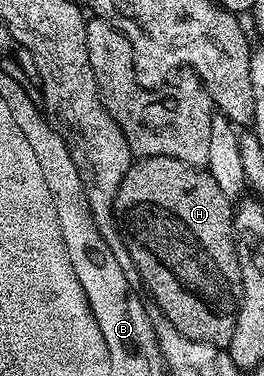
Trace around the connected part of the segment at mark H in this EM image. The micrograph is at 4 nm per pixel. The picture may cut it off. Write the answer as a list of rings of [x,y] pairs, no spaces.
[[[150,156],[149,158],[138,158],[133,161],[132,167],[122,176],[122,188],[118,188],[118,196],[114,196],[114,212],[116,213],[116,224],[120,227],[120,235],[126,244],[126,252],[130,252],[130,260],[134,262],[134,268],[138,268],[143,289],[148,289],[151,301],[190,340],[198,340],[202,344],[211,346],[227,347],[228,341],[234,336],[234,328],[238,320],[240,311],[240,298],[242,292],[242,276],[238,268],[238,256],[236,255],[236,241],[232,235],[232,215],[234,213],[233,203],[230,195],[222,192],[218,184],[214,181],[214,176],[210,176],[207,169],[199,166],[191,166],[182,160],[174,160],[170,156]]]

